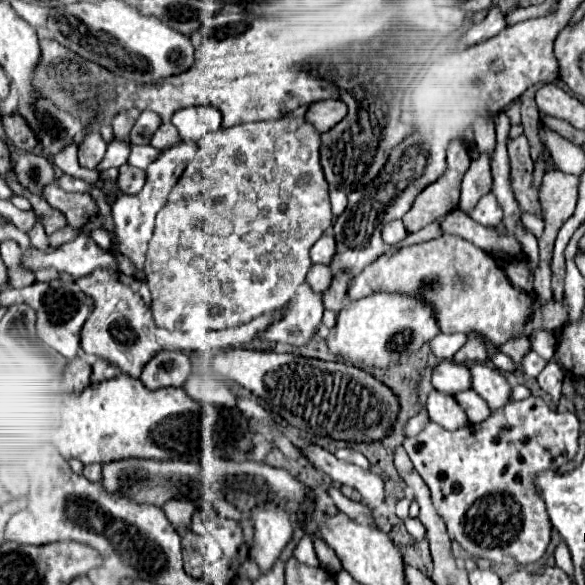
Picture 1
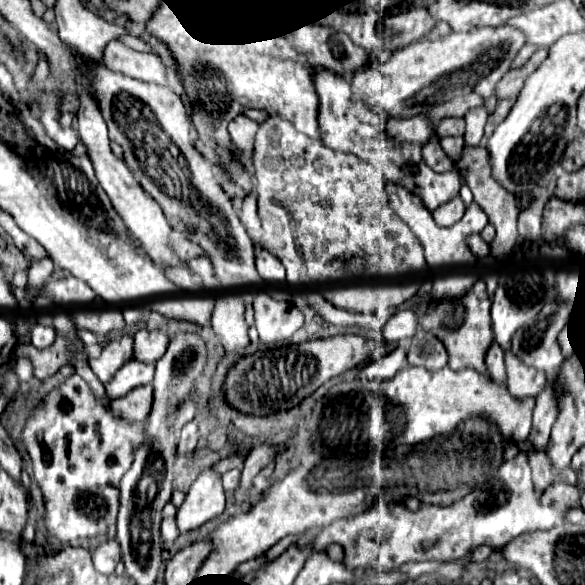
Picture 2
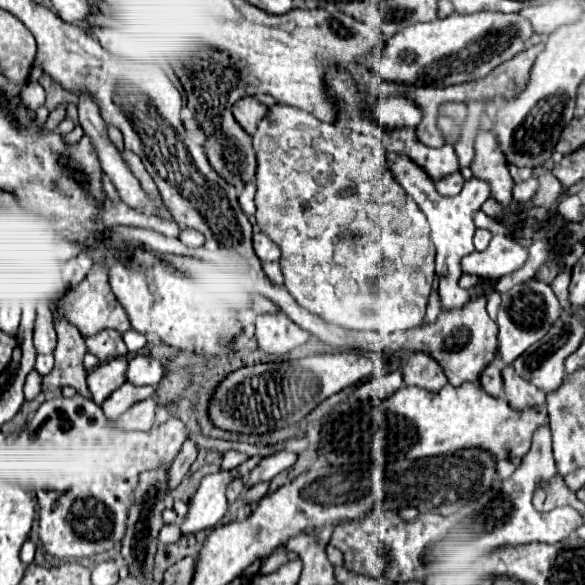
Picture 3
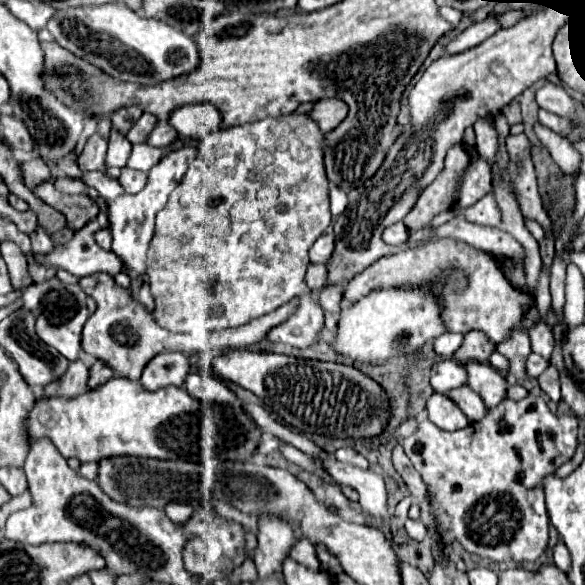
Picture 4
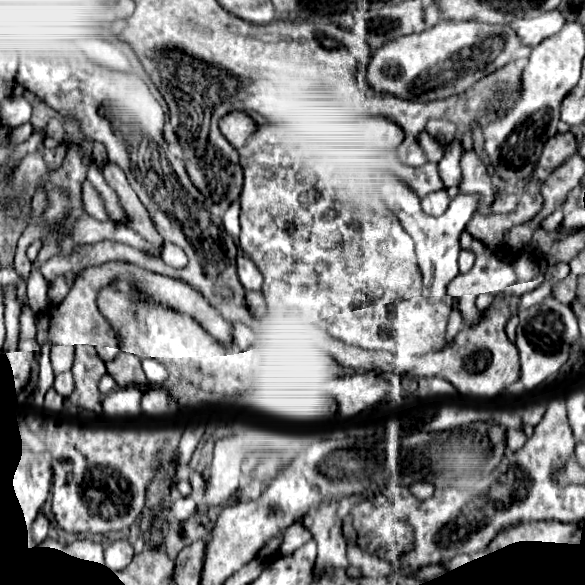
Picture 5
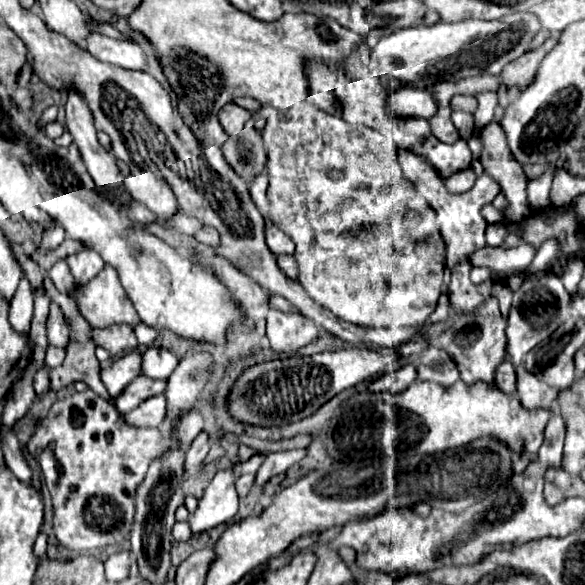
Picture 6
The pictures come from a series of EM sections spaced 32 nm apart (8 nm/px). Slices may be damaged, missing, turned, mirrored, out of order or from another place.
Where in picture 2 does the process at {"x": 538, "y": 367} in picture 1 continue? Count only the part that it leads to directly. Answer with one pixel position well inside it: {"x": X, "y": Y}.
{"x": 42, "y": 337}

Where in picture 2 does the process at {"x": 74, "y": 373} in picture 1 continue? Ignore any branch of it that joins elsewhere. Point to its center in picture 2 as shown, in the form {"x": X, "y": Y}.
{"x": 522, "y": 381}

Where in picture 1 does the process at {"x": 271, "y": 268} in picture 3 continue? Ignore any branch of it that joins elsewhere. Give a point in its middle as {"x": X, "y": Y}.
{"x": 320, "y": 276}

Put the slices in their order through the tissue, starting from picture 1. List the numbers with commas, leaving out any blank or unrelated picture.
1, 4, 5, 3, 6, 2

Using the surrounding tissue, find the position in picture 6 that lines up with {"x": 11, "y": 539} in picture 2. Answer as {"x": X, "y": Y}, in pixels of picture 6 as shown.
{"x": 24, "y": 547}

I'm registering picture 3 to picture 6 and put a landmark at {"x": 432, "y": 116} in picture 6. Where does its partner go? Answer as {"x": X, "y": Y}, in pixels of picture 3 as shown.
{"x": 420, "y": 121}

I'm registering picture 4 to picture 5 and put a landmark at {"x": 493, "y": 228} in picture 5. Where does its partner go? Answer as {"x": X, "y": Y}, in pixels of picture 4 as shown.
{"x": 76, "y": 209}

